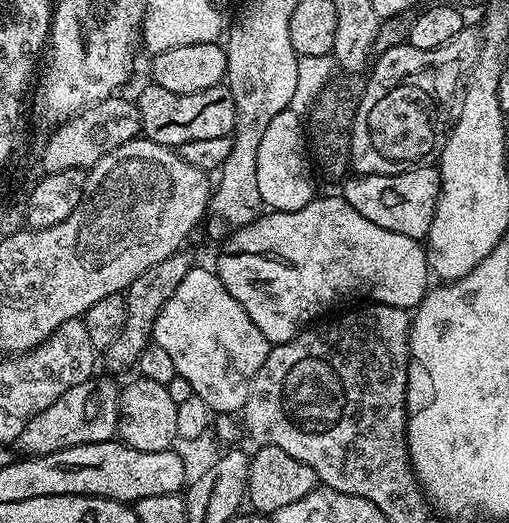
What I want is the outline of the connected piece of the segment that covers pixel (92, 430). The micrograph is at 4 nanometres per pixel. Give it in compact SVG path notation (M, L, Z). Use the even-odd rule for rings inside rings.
M96 376L86 382L79 383L78 386L72 386L53 405L31 417L25 423L27 424L26 429L21 432L18 438L18 444L23 449L22 452L27 455L44 455L57 452L60 449L73 448L78 445L101 444L102 441L113 439L119 427L120 386L119 383L116 384L110 380L111 377L105 377Z

